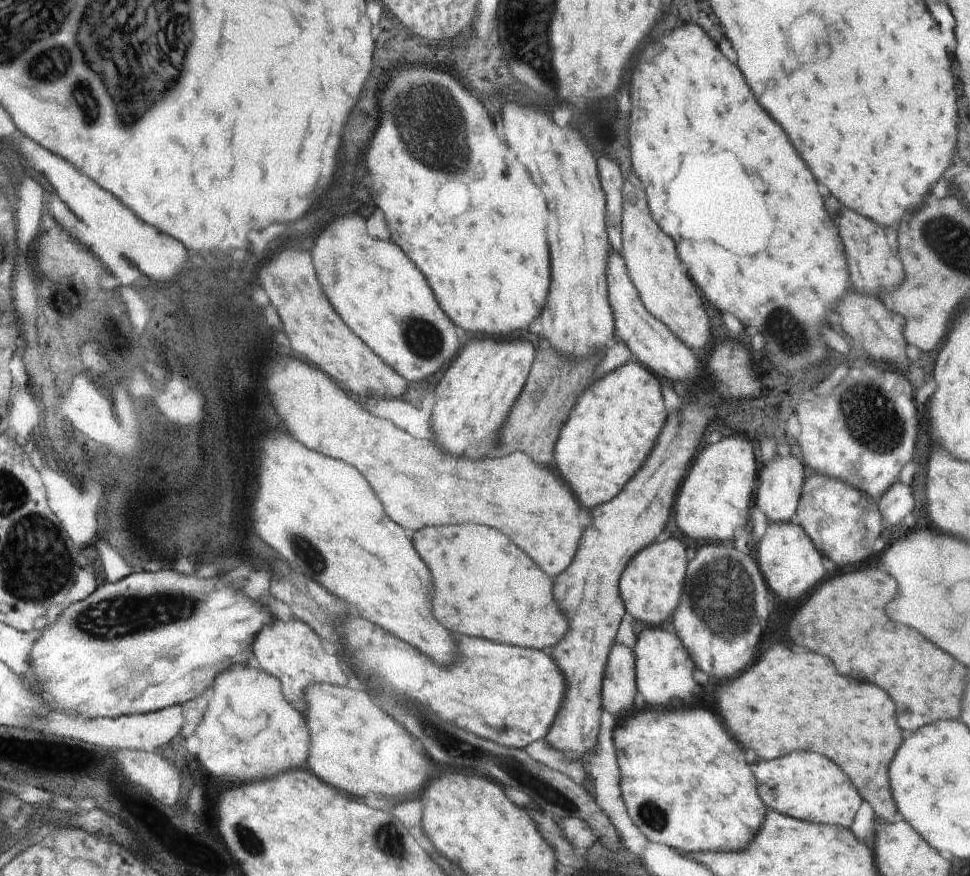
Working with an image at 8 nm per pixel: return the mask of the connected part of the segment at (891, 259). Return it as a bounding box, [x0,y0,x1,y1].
[828,194,906,296]

